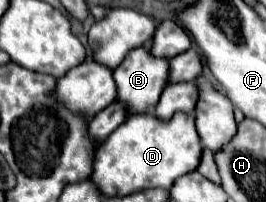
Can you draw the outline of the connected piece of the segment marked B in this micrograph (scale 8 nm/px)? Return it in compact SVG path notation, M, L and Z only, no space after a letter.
M145 46L127 54L113 72L117 102L127 106L127 114L145 114L157 104L167 82L167 60L153 58Z

